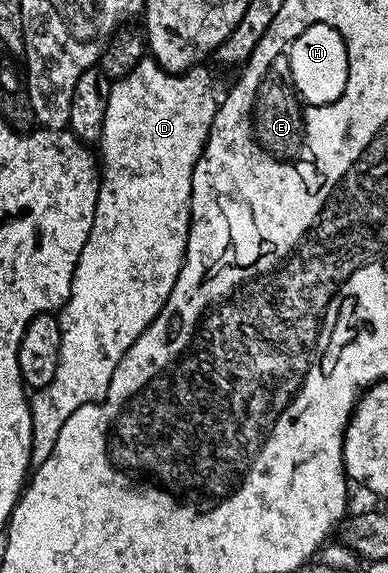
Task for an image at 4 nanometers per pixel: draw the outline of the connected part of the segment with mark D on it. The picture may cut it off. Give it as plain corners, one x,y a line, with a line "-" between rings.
143,58
138,65
126,76
113,81
108,94
108,110
104,110
104,126
102,127
102,139
100,149
100,179
98,181
98,197
96,198
96,218
92,218
92,230
88,234
88,242
84,242
84,250
80,250
80,258
76,262
76,270
72,278
72,290
70,296
57,313
60,326
60,362
56,366
56,374
48,386
37,389
29,397
30,413
32,414
32,454
31,465
42,464
52,454
52,446
56,446
56,438
68,418
76,414
81,404
96,404
105,396
108,386
112,382
112,374
124,358
124,354
144,334
146,327
160,314
164,302
168,302
168,294
176,286
176,278
182,269
182,263
186,257
188,246
188,234
190,233
190,195
192,194
192,174
194,164
202,157
202,147
210,137
210,127
214,121
214,115
218,112
219,101
214,100
214,84
210,81
210,72
206,66
187,68
184,72
165,72
152,58

